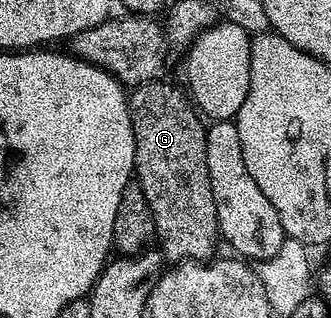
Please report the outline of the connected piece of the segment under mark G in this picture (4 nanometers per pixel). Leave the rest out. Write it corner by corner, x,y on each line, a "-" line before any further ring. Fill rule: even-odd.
168,80
146,82
134,87
129,94
133,140
135,141
134,177
141,184
145,204
153,216
154,237
164,259
168,263
202,262
216,253
215,241
220,241
217,204
213,200
213,188
209,184
207,163
207,126
194,102
185,93
182,85
174,86

